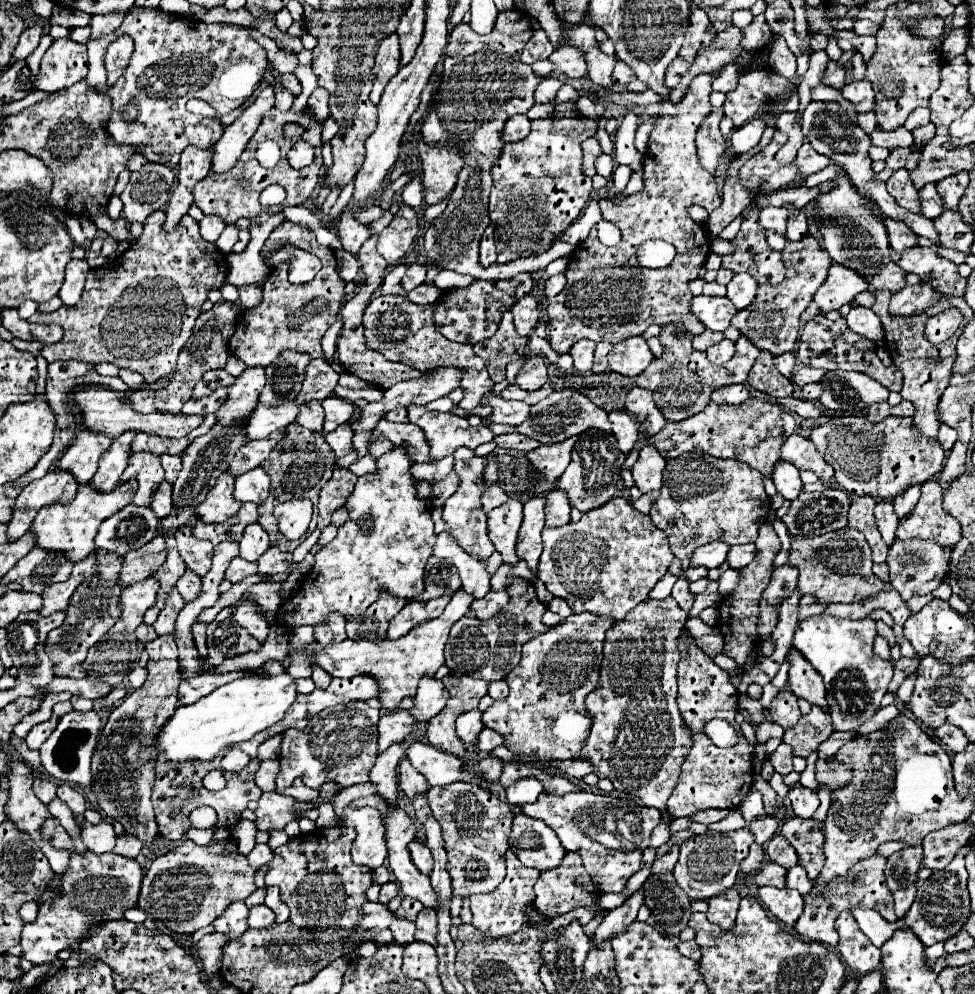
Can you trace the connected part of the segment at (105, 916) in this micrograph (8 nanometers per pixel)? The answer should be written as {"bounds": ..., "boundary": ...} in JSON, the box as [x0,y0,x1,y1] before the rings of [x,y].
{"bounds":[23,852,143,966],"boundary":[[[71,852],[69,870],[59,880],[59,892],[51,900],[39,904],[39,916],[35,922],[23,926],[23,956],[35,966],[51,964],[63,948],[77,944],[95,922],[123,918],[123,912],[133,908],[137,902],[141,880],[143,870],[137,860],[117,856],[113,852],[99,856],[91,852],[77,856]]]}

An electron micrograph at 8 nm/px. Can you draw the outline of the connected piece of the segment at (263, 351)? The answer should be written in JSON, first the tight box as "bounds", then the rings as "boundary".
{"bounds":[229,222,345,366],"boundary":[[[281,222],[267,238],[261,256],[269,258],[283,246],[295,246],[305,252],[315,254],[321,262],[323,268],[319,274],[307,282],[307,284],[291,284],[287,280],[287,268],[275,266],[271,268],[267,280],[263,282],[263,300],[259,302],[257,308],[245,310],[239,314],[237,324],[235,324],[235,334],[229,338],[229,348],[231,354],[243,360],[247,366],[269,366],[283,350],[299,350],[307,352],[311,358],[323,358],[321,350],[321,338],[323,334],[331,328],[331,324],[337,320],[341,304],[345,300],[345,282],[337,274],[337,260],[331,248],[321,246],[315,240],[313,230],[307,226],[295,224],[295,222]]]}

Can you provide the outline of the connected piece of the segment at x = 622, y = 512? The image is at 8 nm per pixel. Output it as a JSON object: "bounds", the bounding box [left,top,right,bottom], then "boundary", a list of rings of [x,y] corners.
{"bounds":[537,496,675,620],"boundary":[[[621,496],[583,514],[577,524],[545,528],[543,546],[537,576],[545,588],[563,598],[573,614],[593,612],[609,620],[621,620],[629,610],[645,602],[675,558],[665,534],[653,528],[647,514],[637,512]]]}

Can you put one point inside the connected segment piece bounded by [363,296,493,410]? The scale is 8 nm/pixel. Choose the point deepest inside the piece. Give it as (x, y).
(402, 331)

